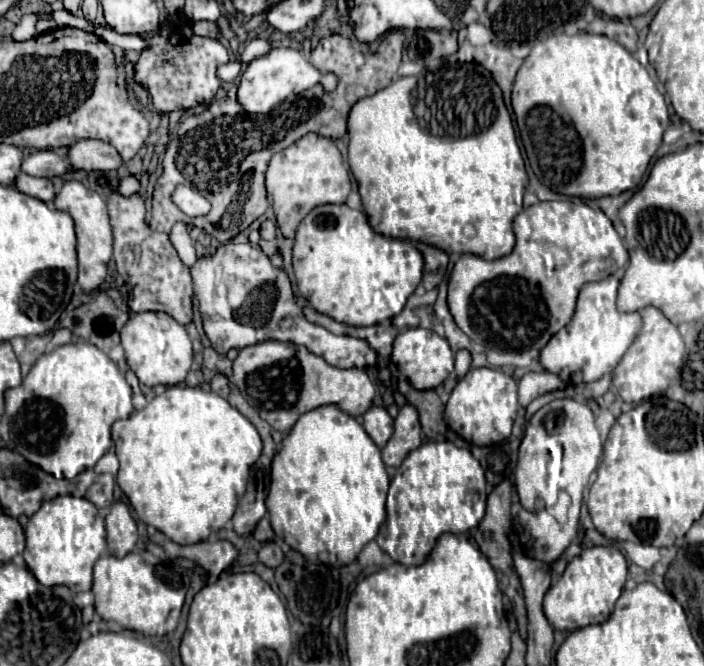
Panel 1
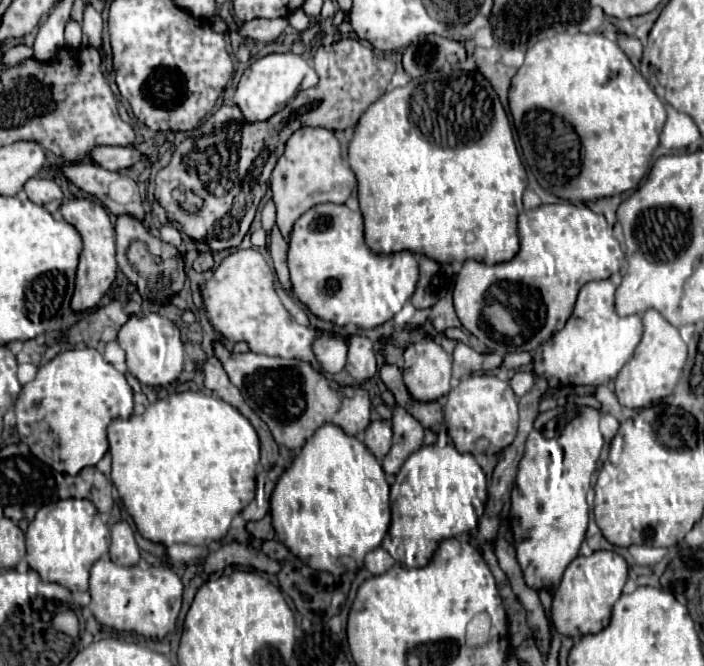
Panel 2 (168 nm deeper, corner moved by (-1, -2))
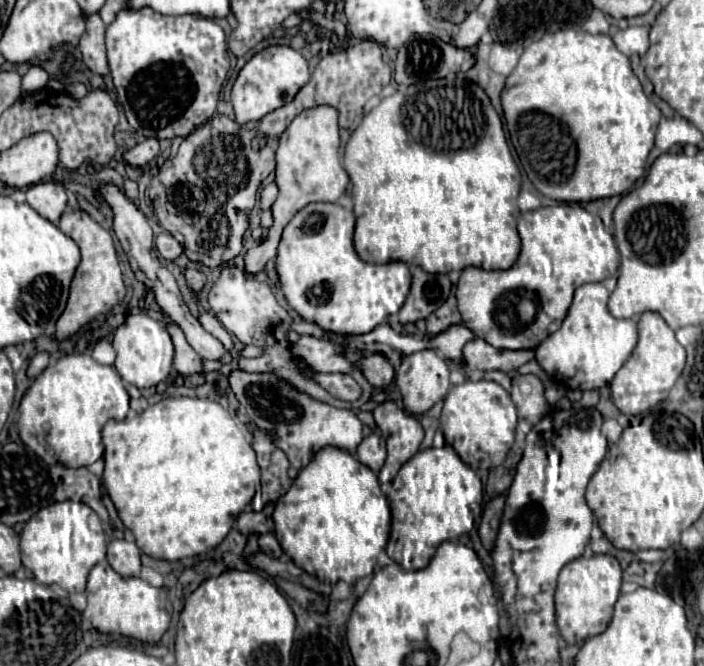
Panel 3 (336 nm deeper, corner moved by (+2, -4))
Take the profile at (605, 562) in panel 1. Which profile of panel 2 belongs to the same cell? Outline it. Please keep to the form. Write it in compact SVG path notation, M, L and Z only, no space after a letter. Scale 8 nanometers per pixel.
M599 550L593 552L591 556L577 556L567 566L563 580L555 590L557 594L553 592L551 622L555 626L555 618L557 618L557 626L555 626L557 632L569 638L601 632L611 620L613 604L621 596L625 582L627 582L627 562L617 552Z

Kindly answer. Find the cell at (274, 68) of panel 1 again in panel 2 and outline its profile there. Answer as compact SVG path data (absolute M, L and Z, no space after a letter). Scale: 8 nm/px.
M293 52L269 54L269 56L255 60L243 72L233 100L241 108L245 120L249 120L249 122L269 120L271 116L281 111L297 92L313 88L317 82L319 82L319 76L317 76L315 68L303 56L297 56Z

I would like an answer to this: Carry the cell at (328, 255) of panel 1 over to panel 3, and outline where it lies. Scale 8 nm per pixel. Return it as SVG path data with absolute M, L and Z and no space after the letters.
M312 202L302 208L284 228L282 240L278 246L276 272L280 280L280 288L288 300L288 304L312 324L318 324L322 330L342 336L366 334L374 326L382 324L390 314L396 314L404 304L406 292L410 290L410 272L404 262L390 264L368 264L358 258L352 244L354 234L354 214L340 204L322 204Z

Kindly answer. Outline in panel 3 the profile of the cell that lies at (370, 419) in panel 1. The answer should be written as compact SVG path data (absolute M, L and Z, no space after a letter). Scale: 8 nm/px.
M370 434L362 440L362 444L356 450L356 458L368 466L372 472L380 472L380 468L384 466L386 460L386 442L382 440L382 436L378 434Z

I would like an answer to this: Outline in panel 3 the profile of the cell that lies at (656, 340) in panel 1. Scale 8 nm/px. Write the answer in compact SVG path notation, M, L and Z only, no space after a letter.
M646 310L640 316L638 322L640 338L638 344L632 352L632 356L624 362L624 366L616 372L616 376L610 382L612 390L612 402L616 408L624 414L642 414L652 410L656 404L668 398L670 388L676 384L678 376L684 370L686 364L686 350L684 346L676 340L674 330L664 322L664 318L652 310Z

